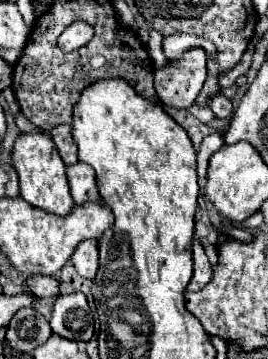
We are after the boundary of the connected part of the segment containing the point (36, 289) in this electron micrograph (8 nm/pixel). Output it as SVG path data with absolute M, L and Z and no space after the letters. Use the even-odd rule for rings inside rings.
M30 276L26 280L26 286L30 292L34 292L34 296L38 298L46 298L46 296L58 296L58 280L52 276Z

